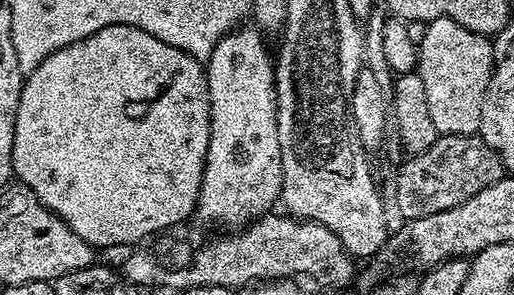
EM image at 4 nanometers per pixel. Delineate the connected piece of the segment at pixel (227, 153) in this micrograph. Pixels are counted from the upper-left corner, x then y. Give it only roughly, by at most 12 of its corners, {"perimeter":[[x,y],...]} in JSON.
{"perimeter":[[238,26],[207,60],[196,218],[241,229],[281,197],[275,59]]}

